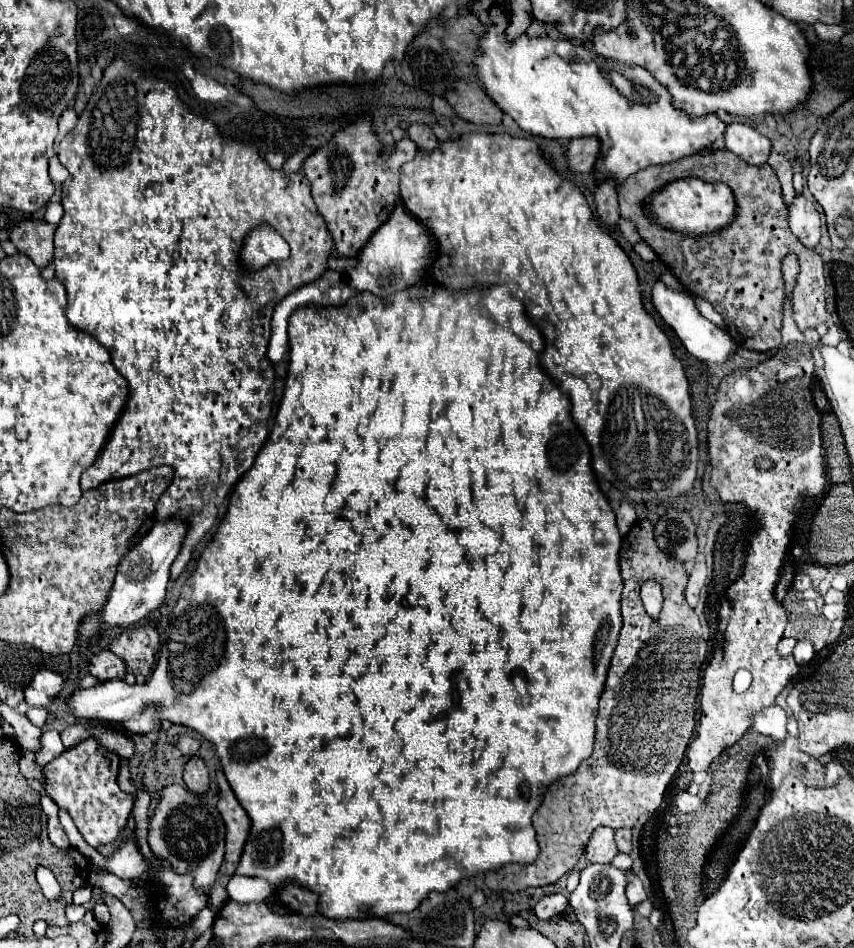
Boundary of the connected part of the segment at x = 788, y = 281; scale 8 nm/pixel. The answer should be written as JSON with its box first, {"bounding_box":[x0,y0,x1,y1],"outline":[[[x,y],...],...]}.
{"bounding_box":[783,254,797,290],"outline":[[[789,254],[789,256],[785,258],[783,276],[785,276],[785,286],[787,286],[787,290],[791,290],[793,284],[795,284],[795,276],[797,276],[797,258],[795,258],[795,254]]]}

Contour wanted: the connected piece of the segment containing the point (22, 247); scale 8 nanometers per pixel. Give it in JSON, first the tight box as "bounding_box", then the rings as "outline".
{"bounding_box":[9,220,55,268],"outline":[[[23,220],[13,228],[9,240],[21,254],[29,256],[33,264],[45,268],[53,260],[55,228],[55,224],[49,224],[45,220]]]}

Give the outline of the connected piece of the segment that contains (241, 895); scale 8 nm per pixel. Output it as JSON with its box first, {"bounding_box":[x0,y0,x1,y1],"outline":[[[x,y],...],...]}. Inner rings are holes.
{"bounding_box":[227,874,273,902],"outline":[[[235,874],[227,884],[227,892],[229,898],[237,902],[263,902],[273,894],[273,888],[267,880]]]}

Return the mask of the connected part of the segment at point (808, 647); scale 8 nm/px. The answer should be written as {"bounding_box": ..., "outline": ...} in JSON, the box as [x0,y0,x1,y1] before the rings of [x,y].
{"bounding_box":[793,640,815,664],"outline":[[[799,640],[795,650],[793,650],[793,658],[797,660],[797,664],[807,664],[811,658],[813,658],[815,650],[813,650],[813,644],[809,644],[809,640]]]}

